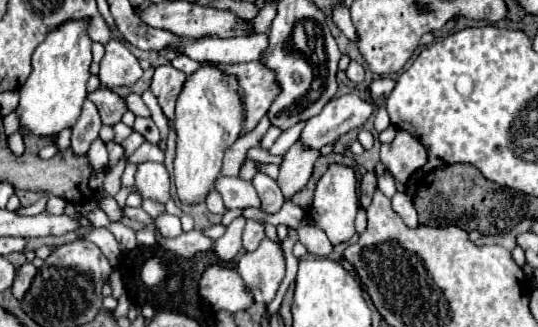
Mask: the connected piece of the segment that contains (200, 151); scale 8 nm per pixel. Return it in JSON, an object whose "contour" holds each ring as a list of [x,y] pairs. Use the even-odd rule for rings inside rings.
{"contour":[[[201,67],[193,73],[177,99],[177,155],[175,155],[175,187],[177,197],[185,205],[205,201],[221,173],[223,153],[239,139],[243,131],[243,99],[237,91],[235,77],[213,67]]]}

